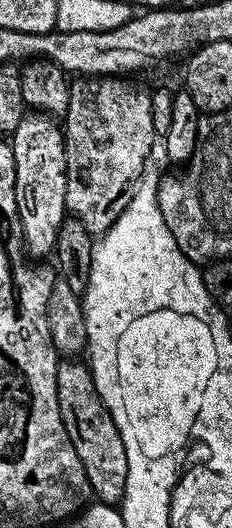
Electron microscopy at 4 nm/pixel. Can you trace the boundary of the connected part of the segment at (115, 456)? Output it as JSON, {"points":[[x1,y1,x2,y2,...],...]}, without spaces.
{"points":[[80,358,61,359,56,366,56,385,62,422,86,470,92,496,101,504,119,505,126,490,126,446,122,446,122,434,98,394,91,367]]}

